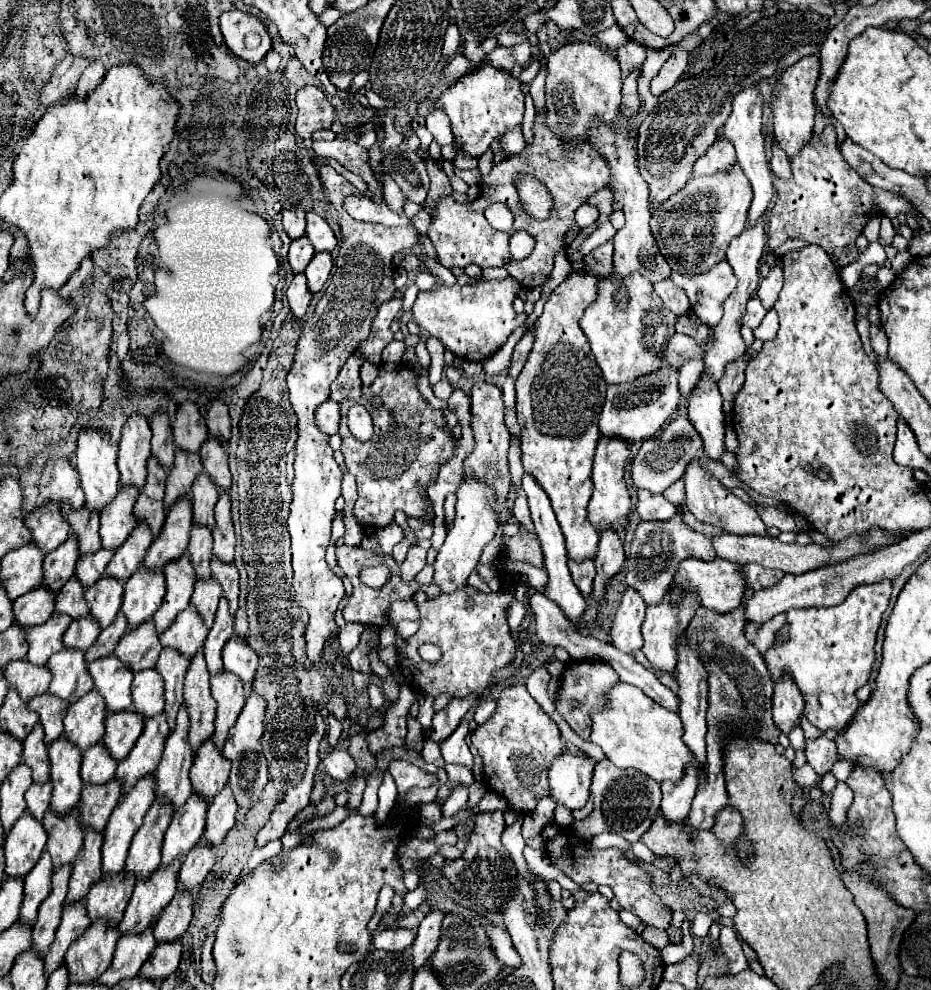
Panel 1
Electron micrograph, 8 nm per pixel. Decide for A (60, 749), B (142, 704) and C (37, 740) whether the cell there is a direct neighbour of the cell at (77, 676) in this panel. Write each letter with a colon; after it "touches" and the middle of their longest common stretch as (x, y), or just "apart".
A: apart
B: apart
C: apart

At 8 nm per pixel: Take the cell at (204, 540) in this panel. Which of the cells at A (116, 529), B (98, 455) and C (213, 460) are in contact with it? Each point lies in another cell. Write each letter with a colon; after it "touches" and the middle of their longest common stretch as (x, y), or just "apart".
A: apart
B: apart
C: apart

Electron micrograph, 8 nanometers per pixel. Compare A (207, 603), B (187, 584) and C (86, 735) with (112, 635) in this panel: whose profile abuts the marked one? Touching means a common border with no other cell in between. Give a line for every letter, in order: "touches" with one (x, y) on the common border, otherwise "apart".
A: apart
B: apart
C: apart

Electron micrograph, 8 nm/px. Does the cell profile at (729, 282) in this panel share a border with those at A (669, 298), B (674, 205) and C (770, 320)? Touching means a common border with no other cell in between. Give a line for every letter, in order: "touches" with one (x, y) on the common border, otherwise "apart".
A: touches (683, 291)
B: touches (698, 273)
C: apart

